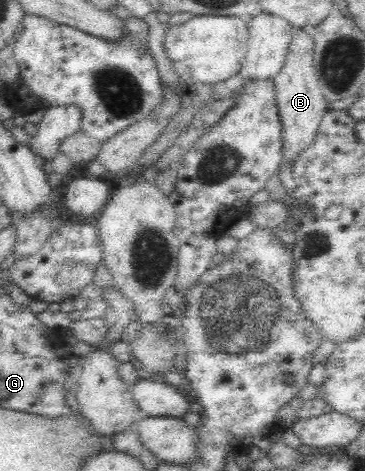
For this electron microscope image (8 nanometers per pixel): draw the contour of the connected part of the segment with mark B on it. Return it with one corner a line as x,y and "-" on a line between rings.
295,27
293,39
288,46
283,69
275,75
276,102
282,127
282,162
293,163
315,141
316,131
329,104
322,95
319,81
313,67
314,40
309,33

